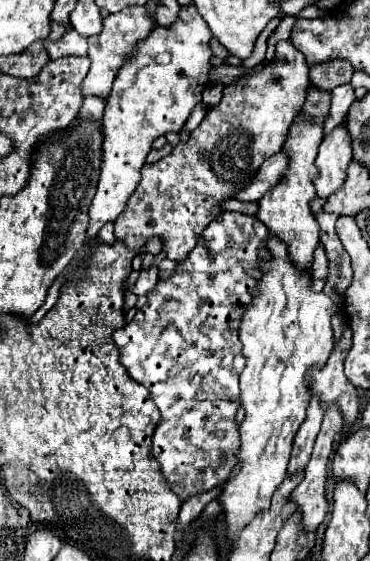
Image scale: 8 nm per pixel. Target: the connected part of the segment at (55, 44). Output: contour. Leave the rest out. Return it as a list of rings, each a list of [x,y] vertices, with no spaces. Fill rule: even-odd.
[[[69,29],[57,41],[45,39],[43,45],[45,45],[45,51],[49,53],[51,59],[59,59],[59,57],[65,57],[65,55],[77,55],[77,57],[87,55],[87,39],[81,37],[75,29]]]

